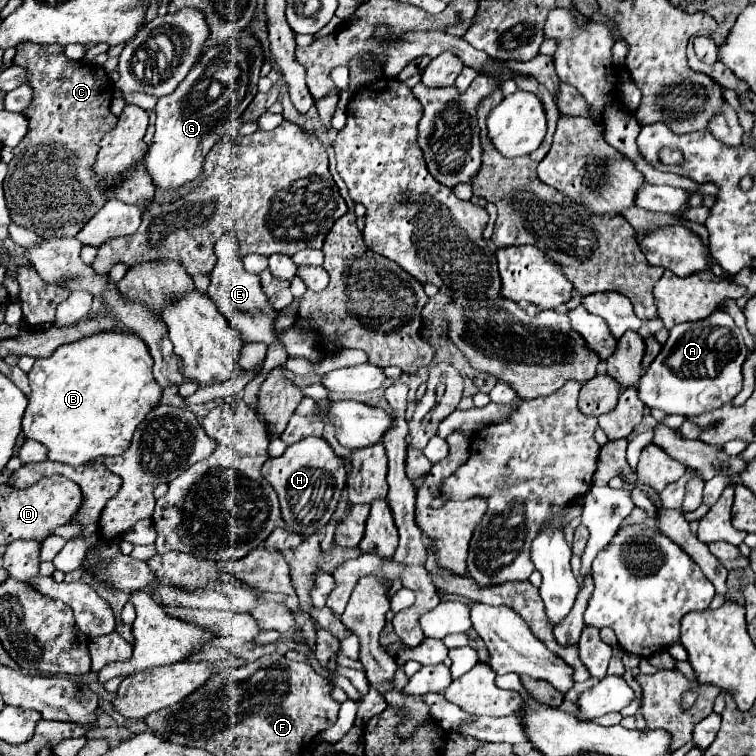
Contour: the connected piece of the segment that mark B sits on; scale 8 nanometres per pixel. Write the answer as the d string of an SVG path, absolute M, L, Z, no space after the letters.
M102 331L98 335L84 337L82 341L60 345L52 357L36 359L28 373L32 397L22 419L24 435L46 445L50 461L68 465L124 453L130 447L134 429L162 399L162 387L154 381L152 365L154 359L150 357L146 343L132 331Z

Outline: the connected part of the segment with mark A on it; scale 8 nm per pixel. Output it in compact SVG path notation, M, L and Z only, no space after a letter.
M714 311L706 319L682 323L670 329L670 337L664 343L660 355L654 359L654 363L648 367L648 371L642 375L638 385L640 399L650 409L662 409L664 413L678 413L684 417L696 417L708 411L714 411L726 403L730 403L742 389L742 365L746 361L748 347L744 345L742 333L736 327L734 319L726 311Z

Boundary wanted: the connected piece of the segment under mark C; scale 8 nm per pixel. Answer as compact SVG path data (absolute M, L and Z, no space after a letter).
M22 43L16 45L16 65L28 69L30 85L34 89L34 101L28 105L24 115L30 121L28 135L14 147L14 159L8 163L8 175L4 179L6 205L16 225L34 229L40 237L76 237L76 233L104 207L112 195L110 187L100 185L100 177L94 173L94 161L98 155L98 141L116 125L116 117L110 113L112 81L102 67L76 63L66 59L64 47L60 45L38 45Z

